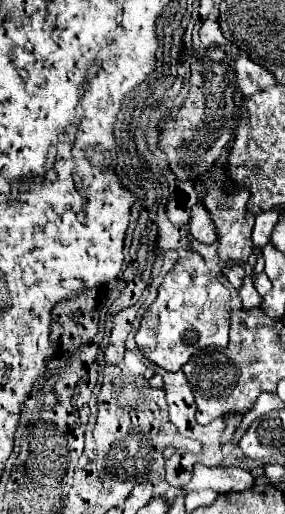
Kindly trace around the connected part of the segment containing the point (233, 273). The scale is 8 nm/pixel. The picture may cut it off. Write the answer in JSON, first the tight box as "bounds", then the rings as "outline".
{"bounds":[225,266,245,288],"outline":[[[233,266],[233,268],[229,268],[229,270],[225,272],[225,276],[227,276],[227,280],[229,280],[235,288],[241,288],[241,286],[243,286],[243,278],[245,278],[245,270],[243,270],[243,266]]]}

